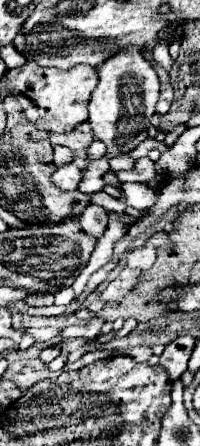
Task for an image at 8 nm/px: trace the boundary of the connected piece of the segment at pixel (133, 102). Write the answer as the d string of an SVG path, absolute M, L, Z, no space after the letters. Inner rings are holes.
M138 47L120 49L116 55L112 55L98 67L98 73L100 81L88 105L88 123L92 125L94 137L106 145L106 157L112 159L120 153L136 149L144 139L148 139L150 119L160 97L160 81Z

